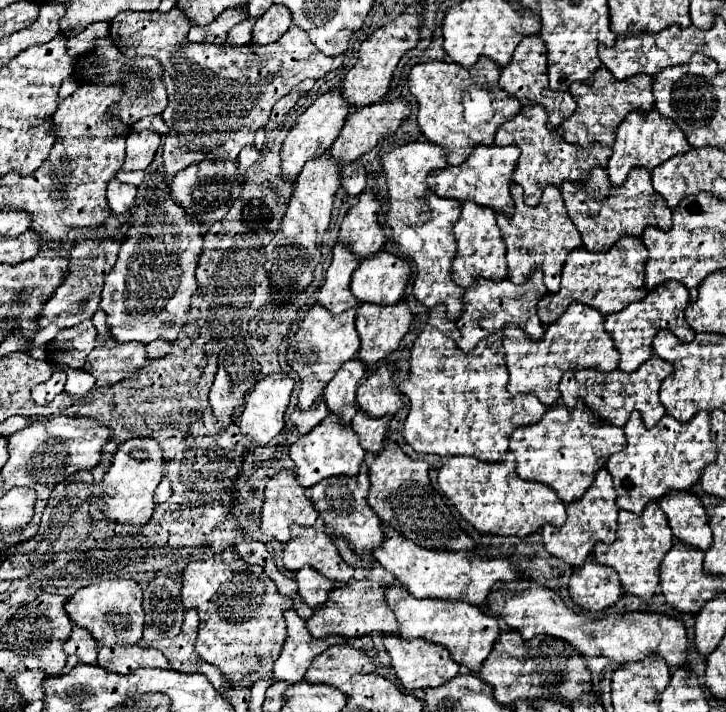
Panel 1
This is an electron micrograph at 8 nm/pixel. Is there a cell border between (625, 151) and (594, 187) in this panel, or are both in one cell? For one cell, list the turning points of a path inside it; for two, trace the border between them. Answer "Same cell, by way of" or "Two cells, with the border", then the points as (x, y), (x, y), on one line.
Two cells, with the border (606, 169), (609, 180), (614, 187), (623, 186), (629, 174), (637, 168), (645, 168), (645, 170), (651, 173)

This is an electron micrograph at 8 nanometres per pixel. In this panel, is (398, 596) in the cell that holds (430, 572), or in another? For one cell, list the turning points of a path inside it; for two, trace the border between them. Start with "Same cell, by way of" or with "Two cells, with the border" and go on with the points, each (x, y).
Two cells, with the border (396, 579), (415, 598), (462, 600), (463, 602), (473, 604), (473, 606), (482, 607)

